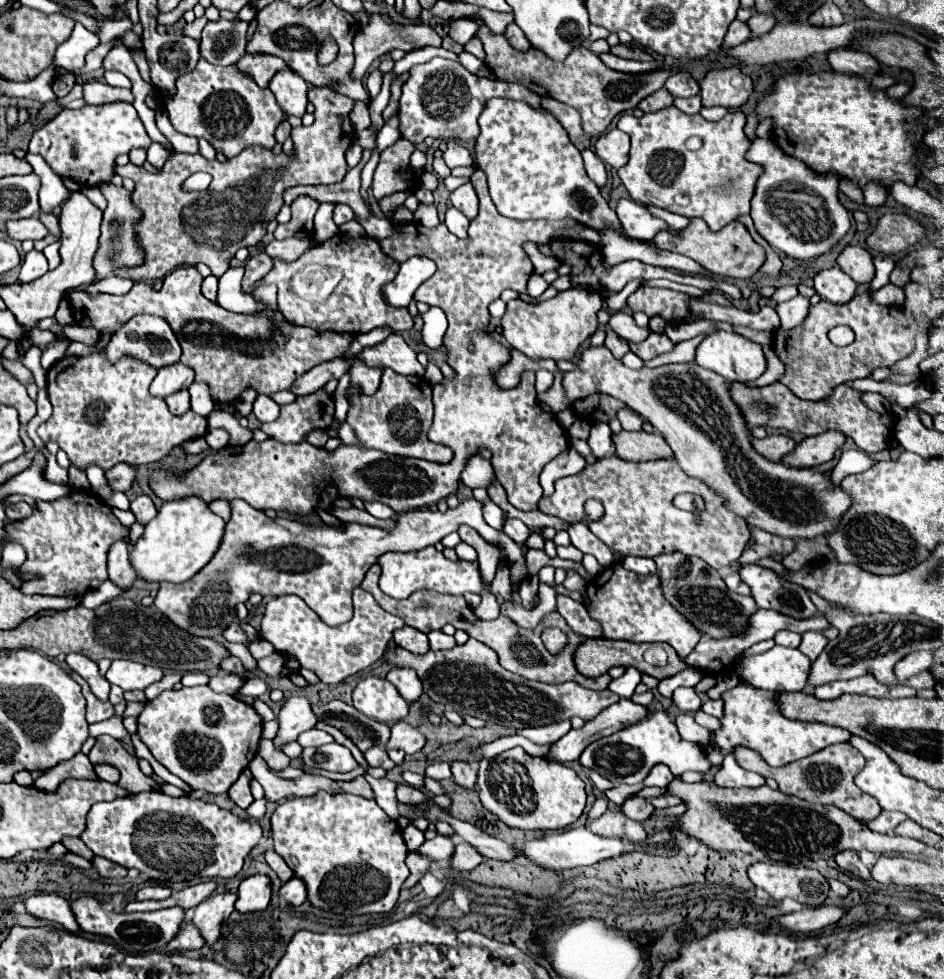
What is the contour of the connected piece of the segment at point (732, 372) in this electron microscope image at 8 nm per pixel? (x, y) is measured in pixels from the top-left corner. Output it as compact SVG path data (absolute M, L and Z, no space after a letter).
M728 331L710 333L696 349L696 363L714 373L720 373L728 381L752 381L766 371L766 359L764 359L762 347L758 343L748 341L742 335L728 333Z

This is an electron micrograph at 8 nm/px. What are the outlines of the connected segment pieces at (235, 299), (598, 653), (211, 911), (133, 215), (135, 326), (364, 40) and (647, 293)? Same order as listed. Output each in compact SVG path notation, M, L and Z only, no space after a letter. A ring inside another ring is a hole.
M232 267L220 277L218 303L232 313L246 313L246 315L264 313L272 321L272 331L280 331L280 327L276 327L272 307L268 307L266 303L260 303L250 293L242 291L242 275L244 275L244 267Z
M588 639L586 643L582 643L576 649L574 661L576 661L576 669L586 677L600 677L600 675L608 673L608 669L614 665L624 665L624 667L634 665L642 673L648 673L656 679L666 679L668 675L676 675L678 671L688 667L686 663L680 661L680 657L676 655L676 651L670 645L630 643L630 641L612 641L612 639Z
M212 893L208 901L200 903L194 913L194 925L200 929L206 945L216 943L222 923L234 911L236 895L234 893Z
M110 183L100 187L100 191L102 191L102 195L108 201L108 209L104 211L102 235L100 235L100 243L98 243L96 255L94 255L96 281L102 281L102 279L110 277L114 273L114 269L136 267L136 265L144 263L144 249L140 247L140 243L136 243L136 229L134 229L134 225L140 221L140 213L136 211L136 207L132 203L132 191L128 191L124 187L110 185Z
M134 315L130 321L126 321L126 325L122 325L110 339L108 347L106 347L106 357L108 361L118 361L122 355L130 355L136 357L140 361L150 363L152 367L164 367L170 363L180 361L180 343L174 335L174 331L170 329L170 325L154 315Z
M372 15L370 17L370 23L366 27L360 27L360 31L355 35L353 40L355 62L354 69L352 69L352 75L356 79L362 79L362 75L366 73L366 69L370 67L370 63L394 49L402 49L404 53L408 51L414 51L414 49L420 49L420 47L440 47L442 45L442 37L428 25L420 25L420 27L414 27L414 25L400 25L400 27L392 27L390 23L386 23L380 15Z
M640 287L636 293L628 297L628 307L636 311L644 311L648 317L660 315L668 323L682 323L688 321L688 301L690 297L670 289L656 289L656 287Z

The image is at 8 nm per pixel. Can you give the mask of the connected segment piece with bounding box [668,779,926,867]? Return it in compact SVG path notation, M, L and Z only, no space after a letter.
M674 779L668 793L684 799L688 807L674 827L700 839L716 851L752 853L754 849L762 849L764 855L776 863L812 867L810 861L830 859L846 849L854 849L858 853L864 849L872 853L922 853L926 849L926 845L916 839L894 833L874 833L838 807L808 803L778 789L770 789L768 785L758 789L720 789L708 781L688 785L682 779Z

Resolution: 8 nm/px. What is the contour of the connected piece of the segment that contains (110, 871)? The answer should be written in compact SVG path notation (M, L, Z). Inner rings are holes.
M94 857L94 867L102 877L126 877L126 869L120 867L118 863L112 863L104 857Z

